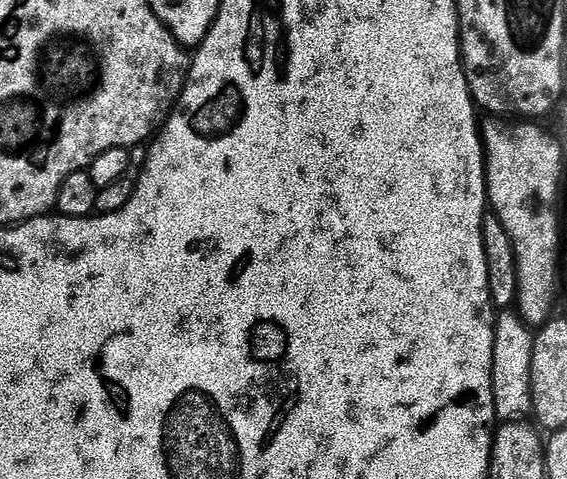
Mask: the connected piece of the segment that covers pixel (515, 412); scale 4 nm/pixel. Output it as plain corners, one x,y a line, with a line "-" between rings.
502,310
494,321
494,349
492,350
492,394
494,415
502,422
522,422
533,413
532,406
532,350
535,333
517,311

